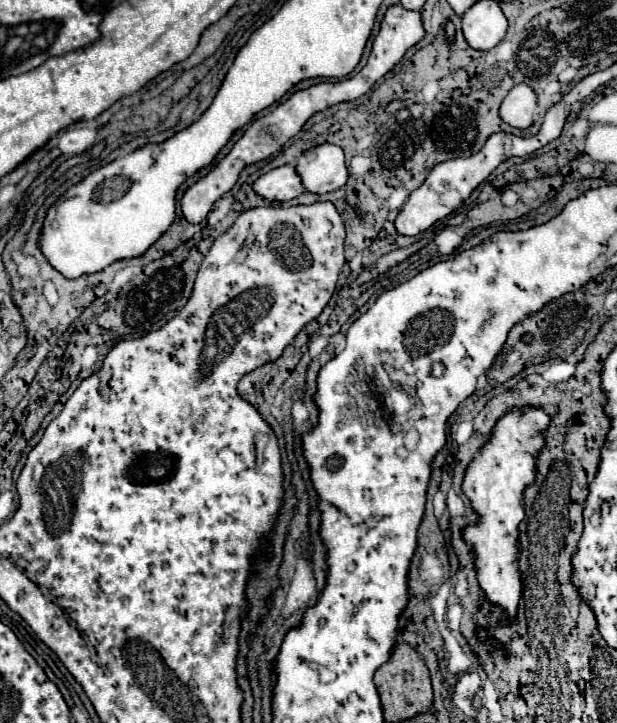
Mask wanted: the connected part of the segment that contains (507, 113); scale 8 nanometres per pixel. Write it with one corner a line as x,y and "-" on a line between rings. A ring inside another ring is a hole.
527,83
515,85
499,107
499,117
515,127
515,129
529,129
537,117
537,95

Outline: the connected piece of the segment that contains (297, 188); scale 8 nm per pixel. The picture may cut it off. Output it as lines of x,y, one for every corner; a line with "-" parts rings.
281,165
277,169
271,169
269,173
261,175
253,183
253,191
267,199
267,201
291,201
299,193
303,193
301,179
295,173
293,165

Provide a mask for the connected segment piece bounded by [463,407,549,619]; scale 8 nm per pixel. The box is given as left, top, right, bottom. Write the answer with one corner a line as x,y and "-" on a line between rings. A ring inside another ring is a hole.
525,407
523,411
519,409
519,411
505,415
495,425
495,431
493,431
489,443
477,453
477,457
473,459
473,463
465,471
463,493
471,499
473,509
481,515
481,519
475,525
465,529
465,541
469,541
473,547
477,579
479,579
479,585
481,585
487,601
503,607
507,613
507,619
515,617
517,603
519,603
519,589
517,589
519,571
517,571
515,539
517,539
517,525
525,517
523,489
535,481
535,457
537,457
537,451
543,447
543,429
547,425
549,425
549,415
537,407

